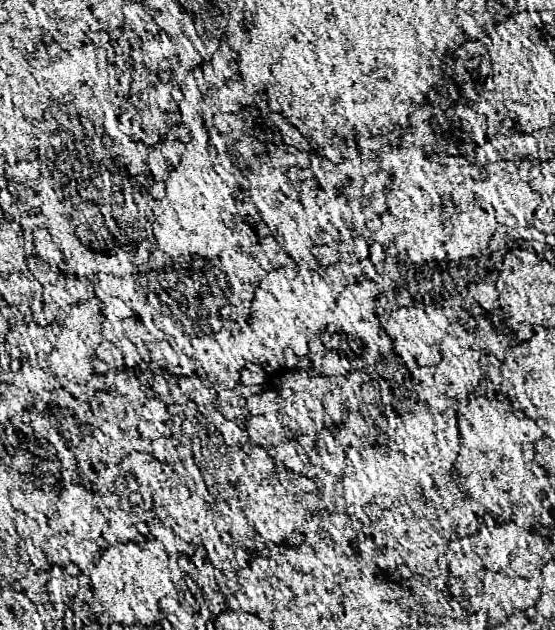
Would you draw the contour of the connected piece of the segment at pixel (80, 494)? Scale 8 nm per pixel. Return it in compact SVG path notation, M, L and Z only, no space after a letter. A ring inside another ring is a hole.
M71 483L59 493L57 513L65 533L77 541L97 543L107 529L107 521L97 509L93 493L81 483Z

